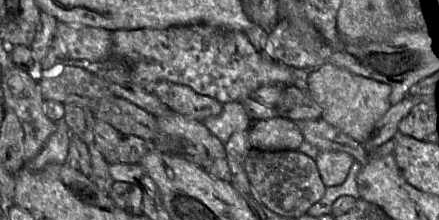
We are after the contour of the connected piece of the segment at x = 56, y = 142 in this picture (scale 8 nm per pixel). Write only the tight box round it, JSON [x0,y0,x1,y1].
[29,120,71,170]

